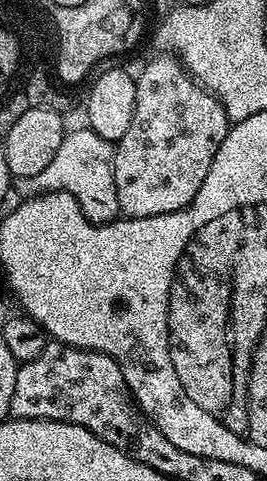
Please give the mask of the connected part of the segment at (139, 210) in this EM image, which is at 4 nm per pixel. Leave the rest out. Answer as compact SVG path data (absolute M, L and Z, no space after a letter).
M161 55L165 57L153 57L145 66L142 67L141 73L136 74L137 86L135 87L135 115L131 119L131 127L127 127L127 132L123 139L116 142L113 150L113 174L115 175L115 191L119 195L119 207L121 208L120 216L128 219L130 217L150 217L151 215L167 215L187 207L195 199L199 187L203 187L203 179L207 179L207 171L211 171L211 163L215 163L215 155L223 143L225 136L229 134L231 120L225 113L224 106L218 97L198 84L190 76L188 70L181 64L177 57L173 55Z

